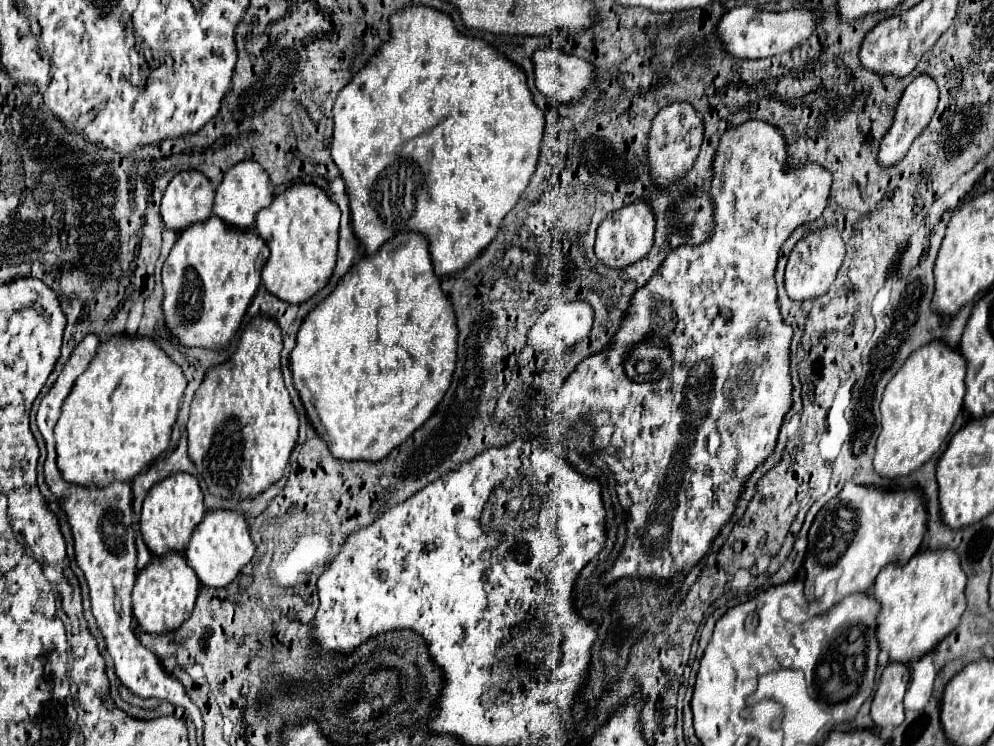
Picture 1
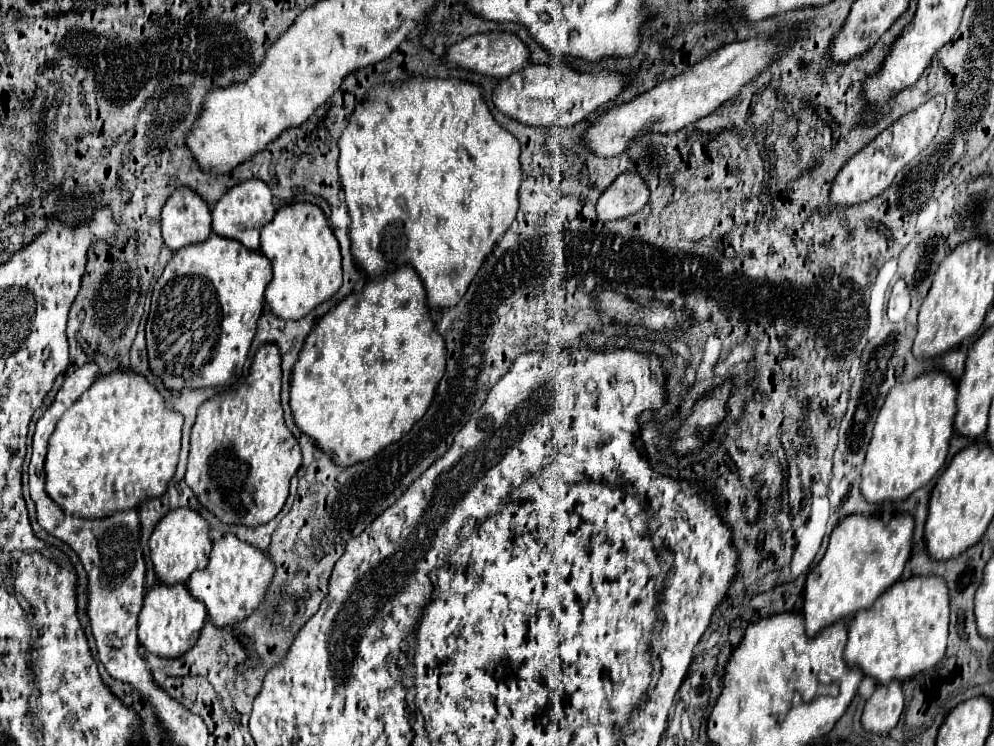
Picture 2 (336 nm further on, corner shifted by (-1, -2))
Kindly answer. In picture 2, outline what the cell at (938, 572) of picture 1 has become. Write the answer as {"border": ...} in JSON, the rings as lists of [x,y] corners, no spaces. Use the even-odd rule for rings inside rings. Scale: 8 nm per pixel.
{"border":[[[911,576],[907,580],[895,582],[877,602],[855,614],[849,626],[849,640],[845,646],[845,662],[849,666],[859,666],[867,676],[873,676],[879,684],[893,678],[905,680],[923,670],[933,668],[943,656],[949,632],[949,588],[941,576]]]}

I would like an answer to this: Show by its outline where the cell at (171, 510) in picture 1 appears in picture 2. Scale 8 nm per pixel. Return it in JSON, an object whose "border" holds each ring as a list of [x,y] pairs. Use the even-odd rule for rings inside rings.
{"border":[[[175,508],[169,510],[155,526],[151,538],[151,562],[155,566],[155,574],[163,584],[177,584],[185,582],[193,570],[207,566],[207,558],[211,552],[211,538],[209,538],[209,524],[207,520],[193,508]]]}

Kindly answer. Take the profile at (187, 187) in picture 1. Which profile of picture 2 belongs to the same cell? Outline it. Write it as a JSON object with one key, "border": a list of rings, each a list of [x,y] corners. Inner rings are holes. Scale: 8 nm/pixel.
{"border":[[[177,188],[163,206],[161,228],[163,242],[175,252],[209,238],[211,210],[195,190]]]}

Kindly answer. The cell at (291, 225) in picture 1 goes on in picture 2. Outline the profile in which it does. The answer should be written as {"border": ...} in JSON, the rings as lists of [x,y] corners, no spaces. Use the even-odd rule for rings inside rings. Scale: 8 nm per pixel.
{"border":[[[299,202],[277,210],[275,218],[261,230],[261,252],[273,266],[265,302],[279,318],[303,318],[315,306],[329,300],[341,286],[339,242],[323,210],[315,204]]]}

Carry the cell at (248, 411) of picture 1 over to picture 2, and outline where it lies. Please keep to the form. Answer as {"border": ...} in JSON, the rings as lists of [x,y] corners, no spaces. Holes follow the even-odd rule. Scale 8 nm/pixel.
{"border":[[[265,344],[253,356],[249,376],[237,390],[219,392],[197,412],[191,432],[191,450],[185,482],[197,500],[225,524],[261,526],[275,518],[289,494],[289,480],[301,466],[301,450],[295,436],[285,426],[281,408],[281,356],[277,346]]]}

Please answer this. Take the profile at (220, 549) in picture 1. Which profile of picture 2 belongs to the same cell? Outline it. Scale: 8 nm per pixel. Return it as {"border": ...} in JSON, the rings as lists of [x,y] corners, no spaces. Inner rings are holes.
{"border":[[[225,534],[213,542],[209,564],[205,566],[205,570],[195,570],[191,574],[191,578],[187,580],[187,588],[195,598],[205,602],[207,614],[215,626],[227,626],[247,618],[257,608],[267,592],[273,574],[275,566],[267,554],[263,554],[249,542],[239,540],[235,534]]]}

